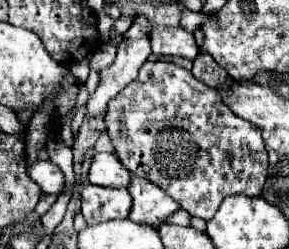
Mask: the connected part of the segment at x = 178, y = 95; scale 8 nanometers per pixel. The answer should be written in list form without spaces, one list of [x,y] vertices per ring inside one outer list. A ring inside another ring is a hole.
[[[146,61],[140,69],[140,75],[120,91],[106,111],[106,131],[110,133],[112,145],[116,147],[116,157],[128,167],[130,173],[150,179],[160,189],[164,189],[182,209],[192,217],[212,219],[220,203],[228,195],[248,195],[256,197],[262,193],[268,169],[268,151],[264,147],[262,131],[252,123],[240,119],[230,111],[222,101],[222,93],[198,81],[190,71],[162,61]],[[160,171],[190,171],[178,177],[168,177]]]

